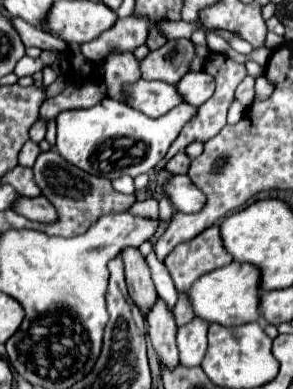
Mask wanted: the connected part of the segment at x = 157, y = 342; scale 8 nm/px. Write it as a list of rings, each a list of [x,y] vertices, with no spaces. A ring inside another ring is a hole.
[[[157,297],[153,307],[149,309],[147,323],[149,323],[151,343],[159,359],[165,361],[169,367],[177,365],[179,355],[177,355],[177,343],[175,343],[175,337],[177,337],[175,313],[169,309],[169,305],[161,297]]]

